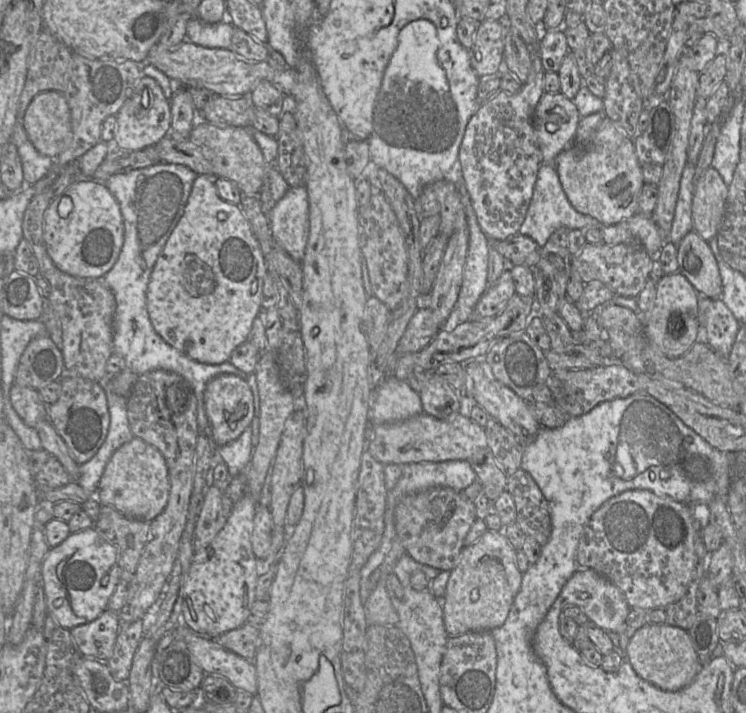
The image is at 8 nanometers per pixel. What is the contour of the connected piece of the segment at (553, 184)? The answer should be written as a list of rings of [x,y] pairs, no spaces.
[[[542,163],[538,169],[532,199],[524,222],[520,227],[519,234],[532,238],[542,247],[547,243],[552,233],[561,227],[566,227],[570,230],[579,229],[584,231],[587,228],[599,228],[602,230],[603,225],[597,219],[584,215],[574,209],[562,188],[554,164]]]

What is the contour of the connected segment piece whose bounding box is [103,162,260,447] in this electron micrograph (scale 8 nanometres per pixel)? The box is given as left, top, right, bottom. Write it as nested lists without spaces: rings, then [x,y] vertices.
[[[159,162],[155,165],[134,169],[126,173],[114,174],[104,182],[120,206],[124,224],[124,240],[118,258],[112,268],[103,276],[104,282],[113,292],[116,301],[116,309],[112,322],[113,352],[120,355],[124,359],[125,367],[129,368],[137,375],[156,369],[174,372],[181,375],[191,386],[193,394],[197,400],[197,423],[199,427],[199,434],[204,433],[209,438],[212,436],[212,431],[211,428],[208,427],[209,421],[204,408],[204,390],[207,383],[217,375],[225,373],[244,377],[244,380],[247,382],[253,395],[254,413],[250,428],[252,429],[252,445],[255,447],[259,438],[260,416],[259,395],[255,374],[246,374],[232,365],[229,361],[211,365],[200,363],[188,358],[183,353],[167,344],[156,333],[150,322],[147,311],[146,291],[152,269],[171,232],[183,215],[193,181],[197,176],[198,175],[195,172],[184,165]]]

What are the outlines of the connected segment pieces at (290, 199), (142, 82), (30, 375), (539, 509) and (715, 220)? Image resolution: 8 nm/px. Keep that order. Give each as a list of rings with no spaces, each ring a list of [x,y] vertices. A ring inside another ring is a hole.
[[[290,187],[268,214],[276,243],[302,262],[309,237],[309,201],[306,187]]]
[[[143,75],[136,82],[116,116],[114,146],[123,150],[141,150],[158,143],[170,132],[170,101],[164,96],[160,85],[151,77]]]
[[[49,335],[33,338],[20,356],[14,384],[38,390],[64,374],[61,349]]]
[[[522,468],[508,476],[506,490],[512,495],[516,506],[515,522],[526,536],[533,537],[541,546],[545,545],[551,535],[552,524],[549,503],[532,476]]]
[[[710,166],[696,182],[692,201],[693,228],[705,241],[717,236],[727,196],[722,176]]]

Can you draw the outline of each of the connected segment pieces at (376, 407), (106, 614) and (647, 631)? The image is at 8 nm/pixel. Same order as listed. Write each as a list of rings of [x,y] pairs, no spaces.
[[[389,375],[375,388],[370,411],[371,424],[403,421],[421,413],[424,412],[420,395],[407,381]]]
[[[106,609],[95,620],[74,627],[70,633],[83,657],[106,662],[113,654],[118,631],[118,613]]]
[[[648,624],[639,628],[630,639],[624,657],[640,678],[670,692],[691,684],[702,666],[687,630],[666,624]]]

